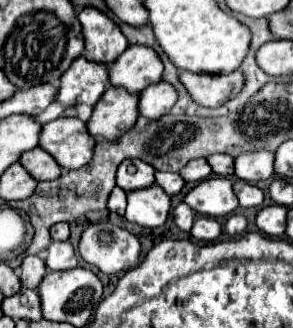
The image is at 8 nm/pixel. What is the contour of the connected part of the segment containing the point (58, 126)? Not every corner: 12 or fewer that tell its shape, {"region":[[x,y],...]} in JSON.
{"region":[[57,118],[39,134],[39,148],[65,170],[93,156],[85,122]]}

